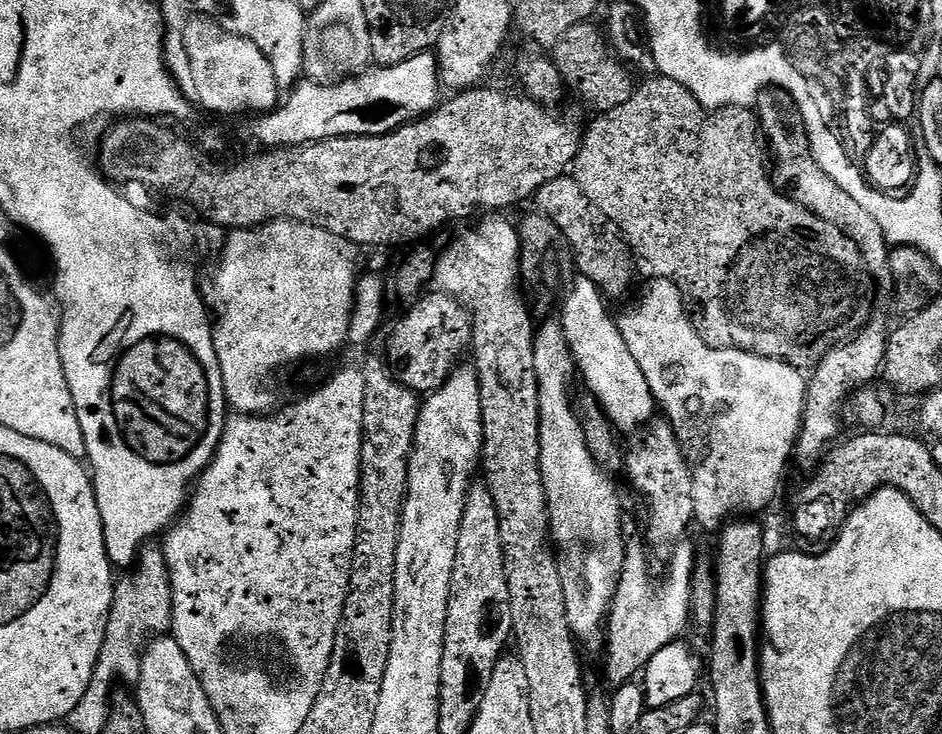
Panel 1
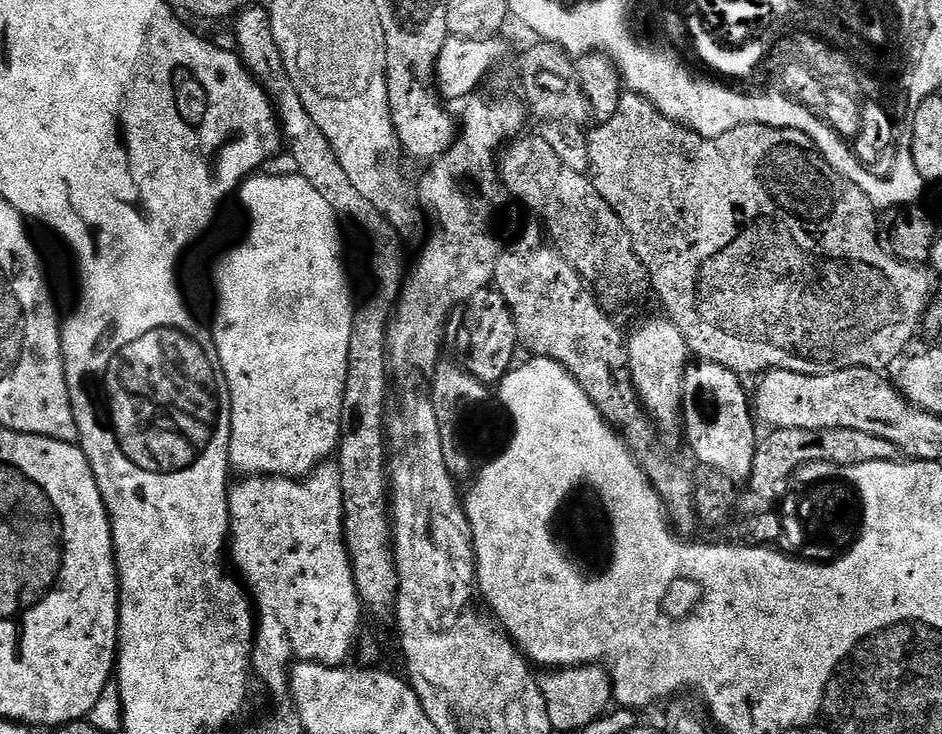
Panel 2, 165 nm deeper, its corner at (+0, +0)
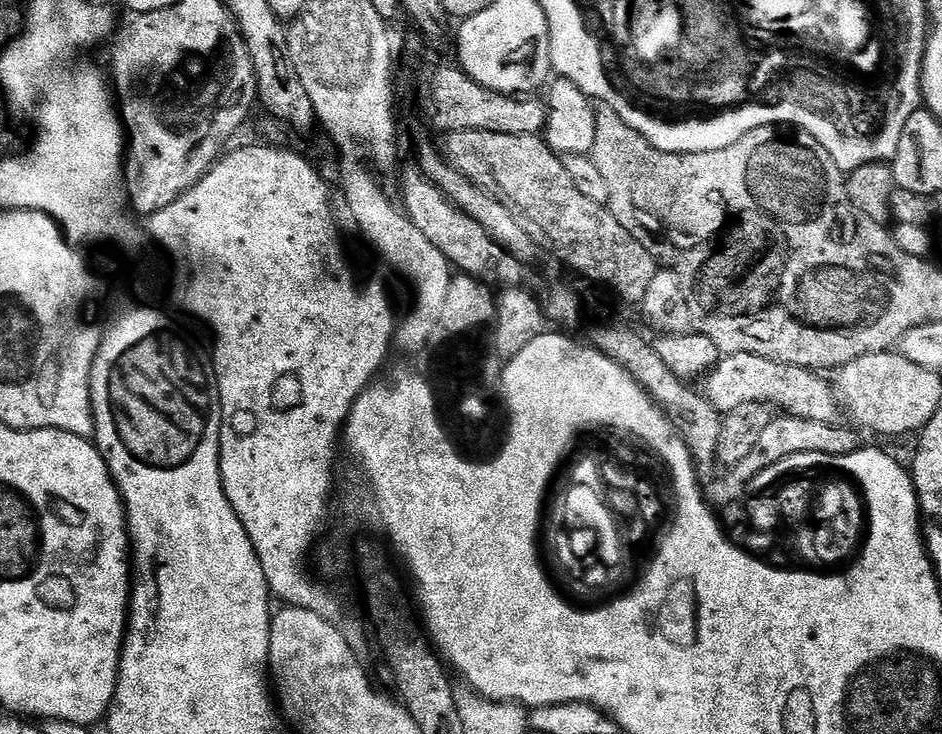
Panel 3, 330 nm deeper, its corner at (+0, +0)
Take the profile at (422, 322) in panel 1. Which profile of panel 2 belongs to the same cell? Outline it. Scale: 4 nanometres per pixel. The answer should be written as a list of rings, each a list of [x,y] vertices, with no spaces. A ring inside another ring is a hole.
[[[488,290],[482,298],[476,298],[467,305],[468,313],[464,316],[464,329],[460,332],[460,352],[464,355],[463,363],[469,372],[487,386],[499,385],[504,376],[513,367],[512,355],[518,349],[518,337],[516,335],[516,319],[512,317],[512,308],[499,292]]]

